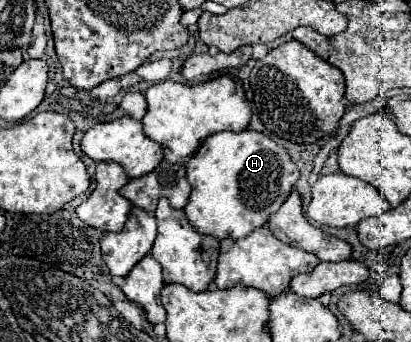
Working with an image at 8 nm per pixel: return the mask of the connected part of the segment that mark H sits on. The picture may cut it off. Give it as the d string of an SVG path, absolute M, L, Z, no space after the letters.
M244 129L240 133L234 131L220 131L210 135L200 149L194 153L194 157L186 163L186 179L192 187L188 203L184 207L186 217L194 227L198 227L200 233L212 235L216 239L242 239L250 235L254 229L266 225L268 217L280 209L284 199L294 189L294 183L298 181L300 171L290 159L288 151L280 145L276 145L268 135Z

